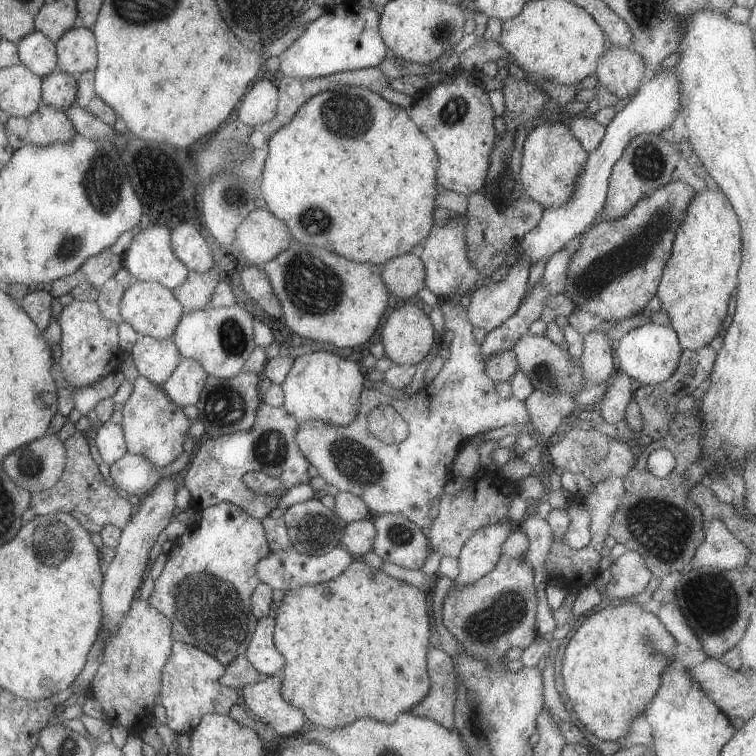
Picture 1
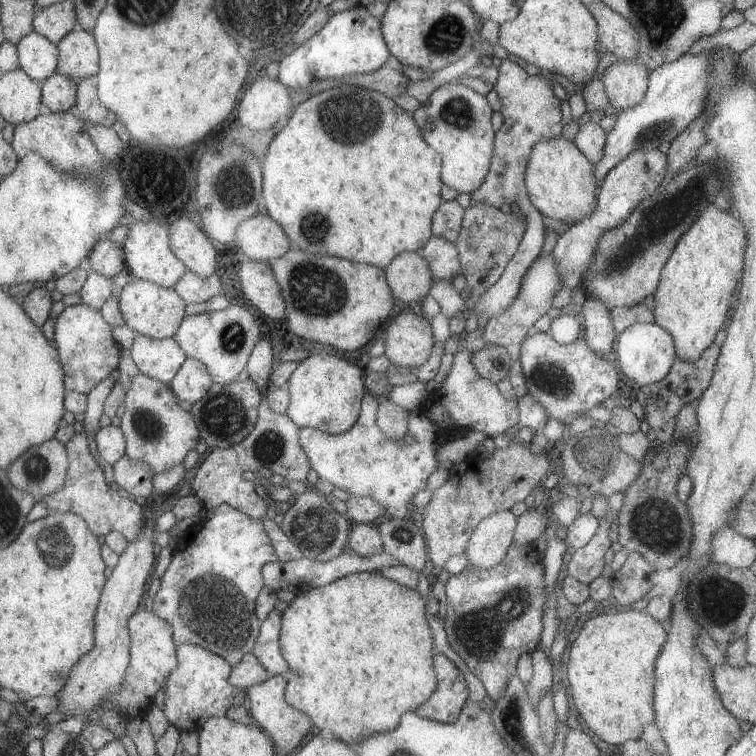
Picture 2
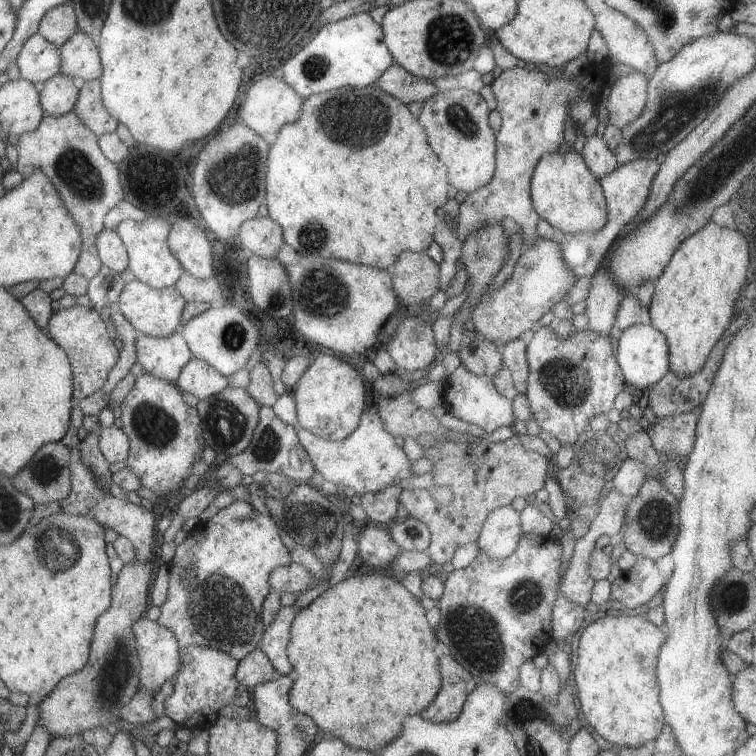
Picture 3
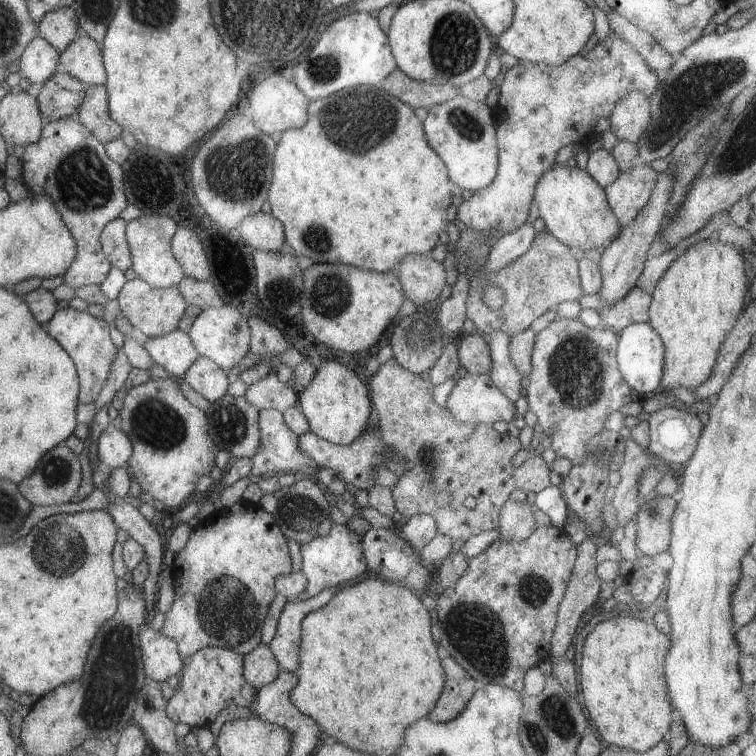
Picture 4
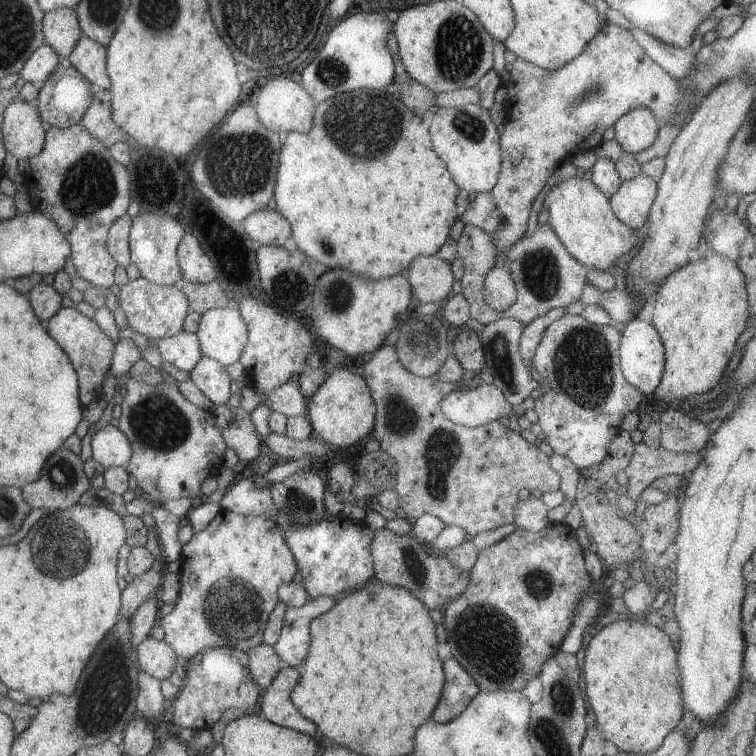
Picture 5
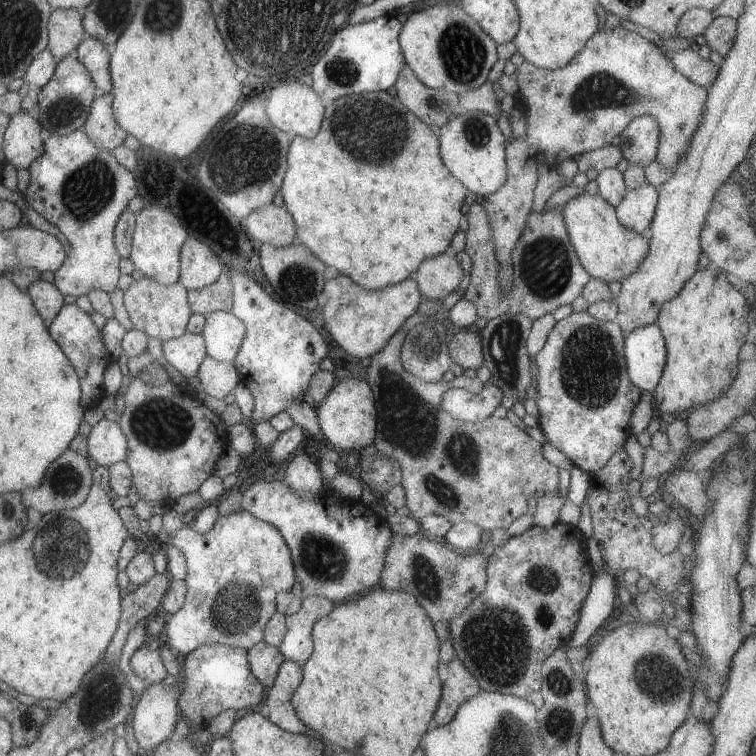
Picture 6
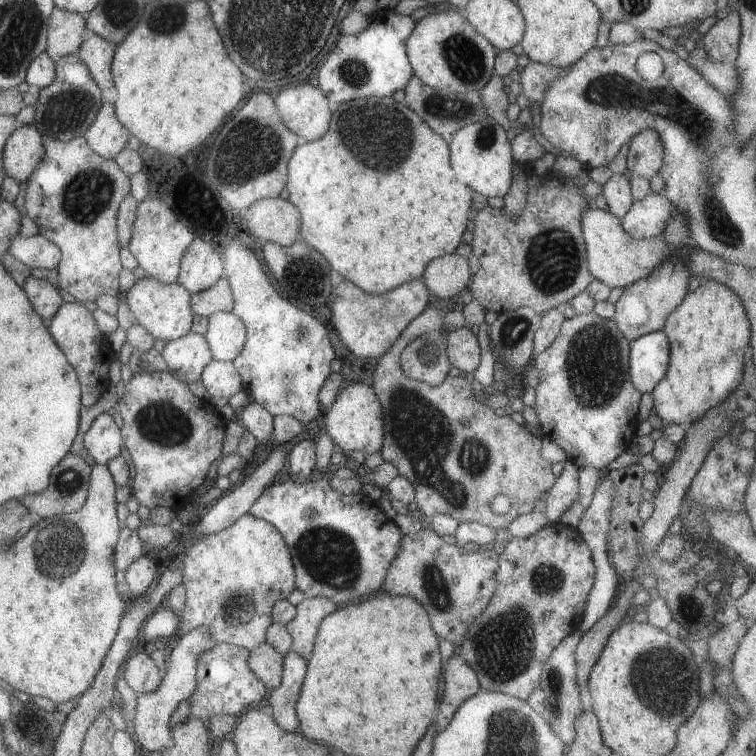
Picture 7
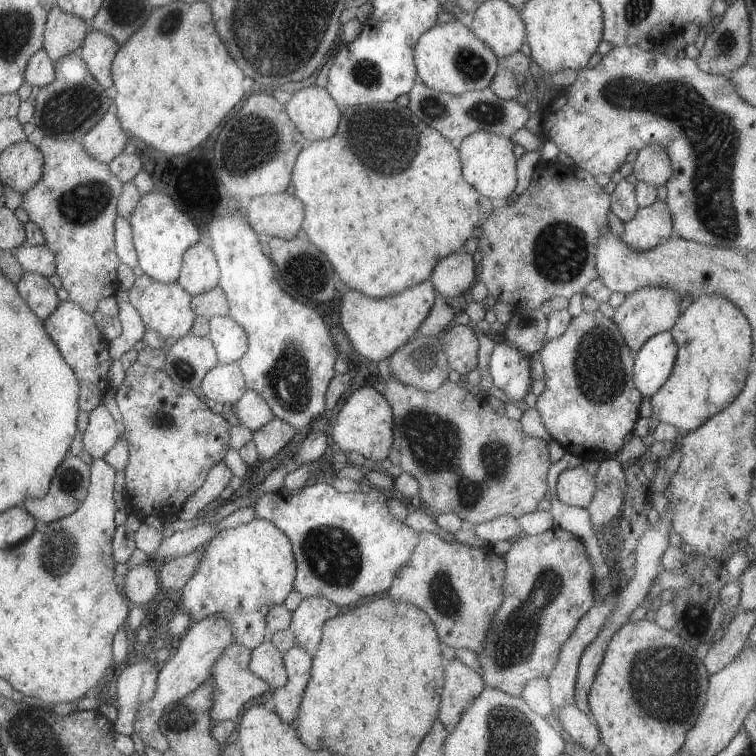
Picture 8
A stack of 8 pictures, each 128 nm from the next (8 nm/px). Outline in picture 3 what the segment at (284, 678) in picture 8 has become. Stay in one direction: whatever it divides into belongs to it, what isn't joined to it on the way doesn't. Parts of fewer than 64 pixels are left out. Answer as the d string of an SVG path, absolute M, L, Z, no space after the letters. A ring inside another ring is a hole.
M257 647L239 662L235 678L241 686L249 689L271 682L276 676L278 674L270 665L269 659Z

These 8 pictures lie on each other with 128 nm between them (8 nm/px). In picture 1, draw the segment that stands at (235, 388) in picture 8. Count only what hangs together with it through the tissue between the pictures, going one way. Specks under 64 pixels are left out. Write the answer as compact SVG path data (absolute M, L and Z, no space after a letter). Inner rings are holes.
M183 359L162 387L176 405L184 408L198 402L208 375L196 360Z

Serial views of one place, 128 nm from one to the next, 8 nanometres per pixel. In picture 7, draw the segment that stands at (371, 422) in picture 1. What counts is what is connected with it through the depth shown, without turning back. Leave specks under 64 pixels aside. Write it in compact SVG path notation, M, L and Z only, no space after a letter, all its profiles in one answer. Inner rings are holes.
M427 308L410 322L390 351L377 360L372 388L383 409L385 434L382 456L413 485L417 514L424 520L441 513L454 518L459 524L478 522L492 529L506 529L518 516L531 514L535 501L553 488L557 478L552 472L552 464L542 457L541 439L527 432L511 416L498 417L492 408L478 402L474 388L466 378L448 376L439 386L431 386L404 374L401 355L406 346L428 330L445 328L442 322L444 316L436 308ZM498 495L510 499L510 510L506 514L497 514L492 510L492 503Z

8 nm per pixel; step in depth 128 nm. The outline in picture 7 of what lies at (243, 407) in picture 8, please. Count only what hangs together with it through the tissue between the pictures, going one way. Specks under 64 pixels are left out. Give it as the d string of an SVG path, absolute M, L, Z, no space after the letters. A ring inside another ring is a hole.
M251 396L251 402L237 414L238 422L247 429L260 445L271 444L270 438L275 428L273 418L270 412L267 412L258 401L254 401Z

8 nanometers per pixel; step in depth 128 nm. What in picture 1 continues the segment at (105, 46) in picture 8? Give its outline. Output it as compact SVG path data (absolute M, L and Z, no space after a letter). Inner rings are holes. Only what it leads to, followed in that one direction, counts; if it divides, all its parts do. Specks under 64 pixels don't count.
M78 25L55 42L57 70L75 78L85 72L95 72L98 64L97 40L93 31Z

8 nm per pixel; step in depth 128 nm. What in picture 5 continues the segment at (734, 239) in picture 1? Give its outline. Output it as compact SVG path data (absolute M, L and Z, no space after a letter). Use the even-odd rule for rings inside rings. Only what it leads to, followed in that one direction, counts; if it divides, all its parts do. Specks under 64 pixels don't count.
M712 251L702 259L697 262L688 262L685 266L678 268L675 272L672 272L667 278L659 284L656 294L656 308L654 308L654 317L652 318L651 324L656 328L659 333L660 339L662 340L662 345L665 349L665 370L662 376L661 382L655 391L655 397L662 404L663 402L671 403L676 406L678 402L683 398L688 398L689 396L694 396L696 394L707 393L712 390L717 384L720 386L723 383L724 370L727 368L728 362L731 359L735 351L735 344L738 337L746 330L747 322L749 320L750 314L748 311L748 294L746 291L746 286L748 281L746 281L745 275L739 270L736 262L733 262L730 258L723 255L718 255Z

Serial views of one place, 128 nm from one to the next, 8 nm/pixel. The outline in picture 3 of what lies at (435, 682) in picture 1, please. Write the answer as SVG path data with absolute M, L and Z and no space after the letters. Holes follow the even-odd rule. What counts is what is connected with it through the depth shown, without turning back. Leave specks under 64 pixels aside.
M451 655L439 659L439 670L440 691L421 716L434 723L453 722L459 718L468 696L477 688L478 681Z

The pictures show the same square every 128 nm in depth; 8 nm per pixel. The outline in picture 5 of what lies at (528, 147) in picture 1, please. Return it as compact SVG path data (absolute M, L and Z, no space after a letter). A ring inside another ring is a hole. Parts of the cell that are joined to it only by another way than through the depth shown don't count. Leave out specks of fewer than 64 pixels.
M577 175L574 178L568 178L568 180L556 184L553 188L544 190L544 192L546 193L544 207L550 215L548 224L564 244L568 253L589 269L609 271L612 274L616 274L618 269L614 269L613 265L619 257L624 257L626 253L629 253L637 245L637 234L614 215L606 194L603 194L598 189L598 186L595 186L590 180L579 178Z

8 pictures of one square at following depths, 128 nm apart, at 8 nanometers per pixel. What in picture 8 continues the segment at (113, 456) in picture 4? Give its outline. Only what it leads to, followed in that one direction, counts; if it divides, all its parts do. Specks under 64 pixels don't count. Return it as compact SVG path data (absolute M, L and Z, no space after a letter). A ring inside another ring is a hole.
M102 402L90 411L89 424L83 433L84 448L93 459L104 458L121 433L121 424L112 417L105 402Z

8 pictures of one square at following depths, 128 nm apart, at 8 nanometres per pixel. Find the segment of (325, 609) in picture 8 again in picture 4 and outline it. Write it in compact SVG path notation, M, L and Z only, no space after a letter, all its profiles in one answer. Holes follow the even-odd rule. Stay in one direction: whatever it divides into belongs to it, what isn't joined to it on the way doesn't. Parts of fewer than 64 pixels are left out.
M342 585L328 587L320 594L302 602L288 602L281 613L270 651L283 671L300 673L301 623L313 611L319 610L340 592Z

